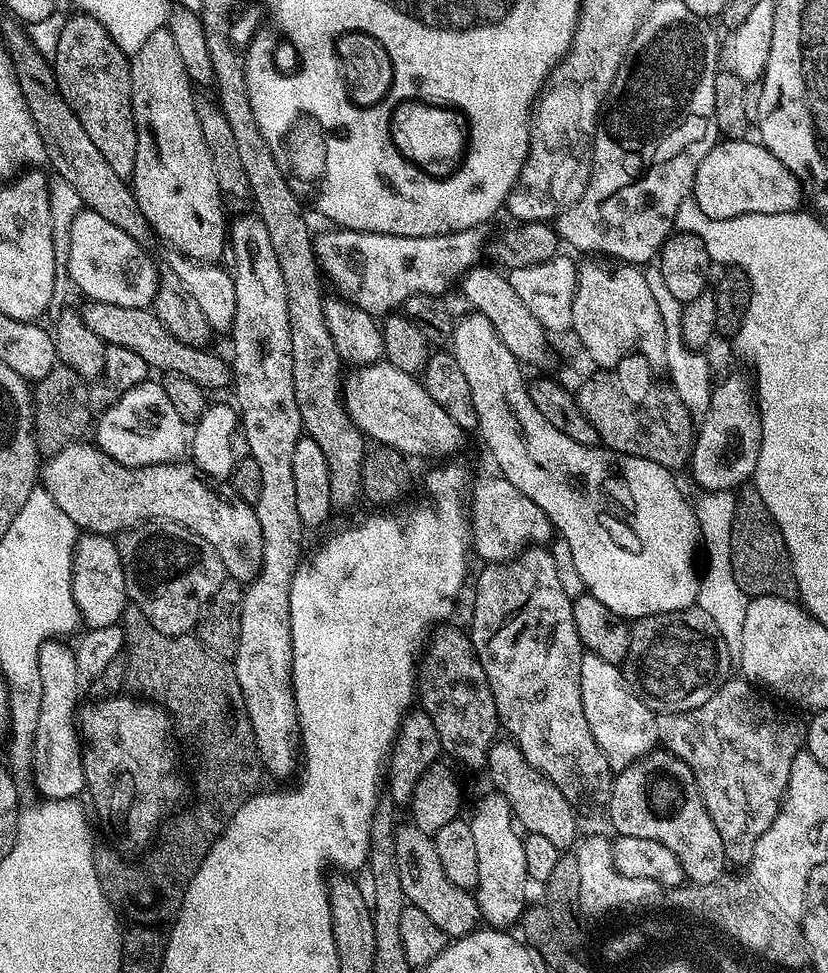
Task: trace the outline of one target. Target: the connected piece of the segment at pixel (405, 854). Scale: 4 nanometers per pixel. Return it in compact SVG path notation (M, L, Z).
M407 827L396 829L398 874L407 903L418 906L418 910L429 916L430 922L434 922L434 926L438 926L438 930L445 932L449 938L459 938L477 931L480 908L475 895L467 888L454 886L454 882L444 876L442 862L438 862L435 839L421 828Z

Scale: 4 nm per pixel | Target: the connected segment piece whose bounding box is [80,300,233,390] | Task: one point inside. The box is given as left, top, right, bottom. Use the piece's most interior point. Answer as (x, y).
(139, 329)

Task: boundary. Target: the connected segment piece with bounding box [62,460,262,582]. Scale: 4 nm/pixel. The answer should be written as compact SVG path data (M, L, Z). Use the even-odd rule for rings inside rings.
M112 460L102 478L106 488L84 498L84 506L64 506L62 514L85 533L112 536L149 520L169 520L210 542L224 563L224 571L233 581L253 580L262 558L262 526L258 526L256 509L244 500L227 500L211 488L209 481L191 463L173 462L145 468L127 468Z

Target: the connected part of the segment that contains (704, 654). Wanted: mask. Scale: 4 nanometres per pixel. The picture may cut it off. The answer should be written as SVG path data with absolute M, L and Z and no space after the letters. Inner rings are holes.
M699 606L653 616L640 616L637 620L631 621L628 633L630 634L628 656L622 665L624 681L643 700L644 705L657 714L685 712L694 710L694 706L702 706L706 698L713 696L729 680L731 672L728 671L734 668L733 657L722 634L718 634L718 626L714 626L710 614L706 614L706 610Z

